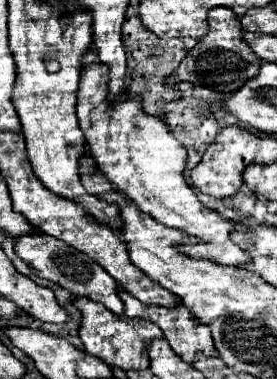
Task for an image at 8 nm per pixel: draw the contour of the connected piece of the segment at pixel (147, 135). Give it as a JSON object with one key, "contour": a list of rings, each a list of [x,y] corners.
{"contour":[[[93,49],[87,51],[87,55],[81,59],[81,83],[79,83],[79,97],[77,97],[77,117],[79,117],[79,125],[81,131],[87,139],[87,147],[93,155],[93,159],[99,165],[99,171],[105,173],[105,177],[117,187],[121,189],[143,213],[151,215],[153,219],[157,219],[163,225],[175,227],[185,231],[187,235],[195,235],[201,239],[199,245],[185,245],[181,247],[181,251],[185,251],[187,255],[193,255],[195,259],[203,257],[203,259],[213,259],[217,263],[225,263],[225,265],[243,265],[249,261],[249,257],[245,255],[245,251],[241,247],[237,247],[231,241],[231,229],[233,229],[233,221],[223,219],[217,211],[209,211],[193,193],[193,189],[187,185],[183,173],[185,173],[185,165],[187,165],[187,151],[185,147],[171,135],[169,127],[157,119],[147,115],[141,109],[141,99],[129,99],[127,95],[119,95],[117,99],[109,99],[109,67],[99,63],[97,53]]]}

